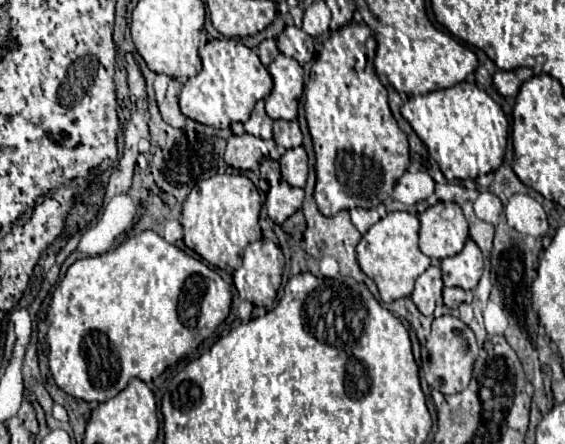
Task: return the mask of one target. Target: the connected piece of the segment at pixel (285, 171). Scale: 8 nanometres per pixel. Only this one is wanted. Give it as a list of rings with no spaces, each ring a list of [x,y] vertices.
[[[302,146],[286,150],[286,154],[280,158],[280,172],[282,178],[290,186],[300,186],[304,188],[309,171],[308,156]]]

